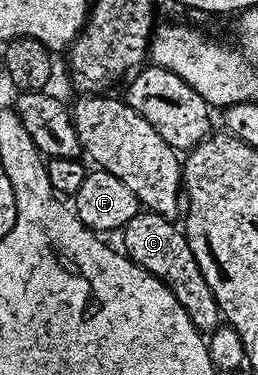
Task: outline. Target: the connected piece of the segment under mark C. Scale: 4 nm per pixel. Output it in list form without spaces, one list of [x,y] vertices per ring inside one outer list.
[[[142,210],[126,222],[122,230],[124,236],[123,251],[138,266],[142,266],[150,274],[159,276],[168,288],[178,298],[182,310],[194,322],[194,326],[202,334],[211,334],[222,324],[220,307],[210,290],[206,286],[206,278],[202,278],[202,270],[198,270],[198,262],[188,245],[188,239],[185,238],[183,231],[176,228],[171,219],[151,210]]]

